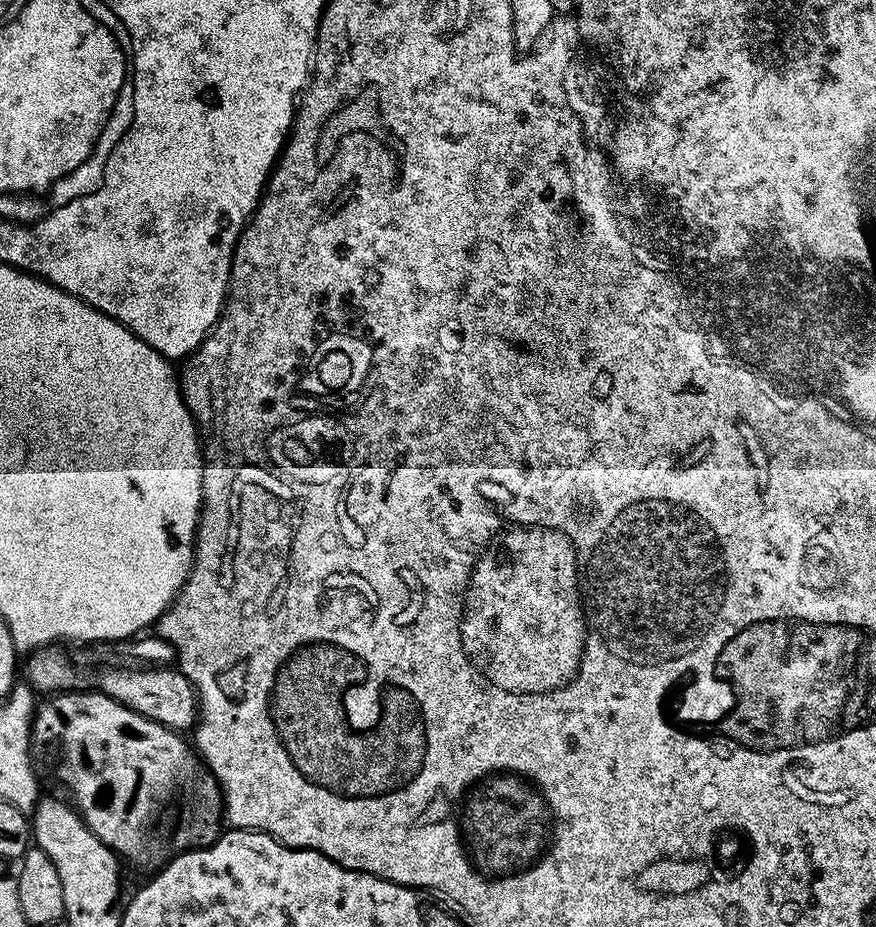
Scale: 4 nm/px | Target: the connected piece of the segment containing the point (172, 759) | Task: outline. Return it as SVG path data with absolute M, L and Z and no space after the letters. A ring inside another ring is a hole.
M73 690L49 695L39 701L32 717L31 743L37 749L56 752L56 776L68 784L67 795L88 828L113 852L121 857L129 856L136 864L147 862L152 852L148 823L156 807L171 796L184 799L180 808L180 825L176 828L176 840L180 846L211 844L222 831L222 793L216 777L201 767L193 745L189 741L188 745L184 739L175 728L162 726L99 690Z

